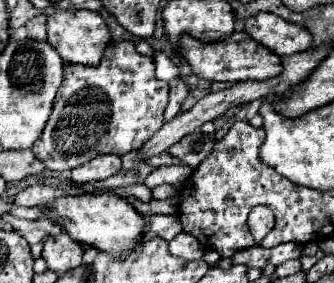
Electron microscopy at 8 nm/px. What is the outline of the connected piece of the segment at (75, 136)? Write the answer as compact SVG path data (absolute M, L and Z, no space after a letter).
M112 42L106 48L102 64L98 68L66 64L64 82L58 90L52 116L32 150L48 170L72 170L100 154L124 156L128 152L138 150L154 132L160 130L160 126L164 124L162 114L166 110L166 104L168 84L154 76L154 60L150 56L138 54L132 42Z

